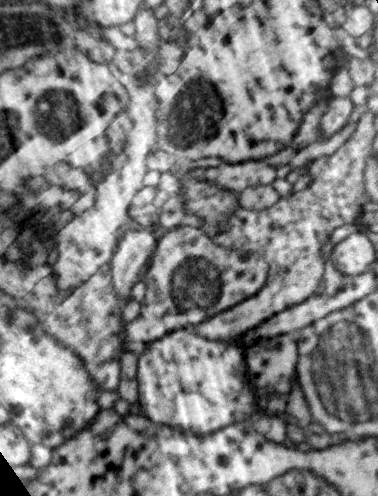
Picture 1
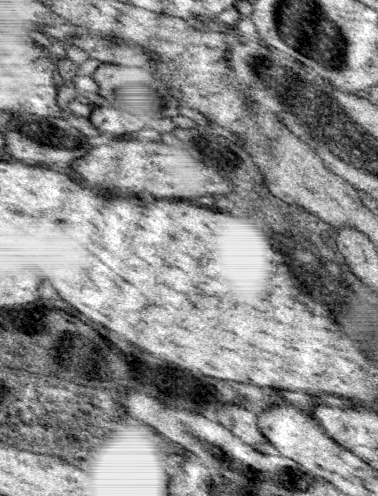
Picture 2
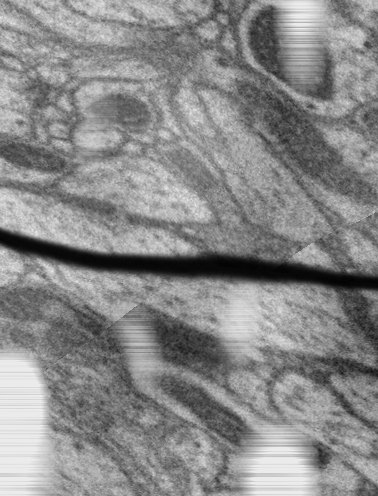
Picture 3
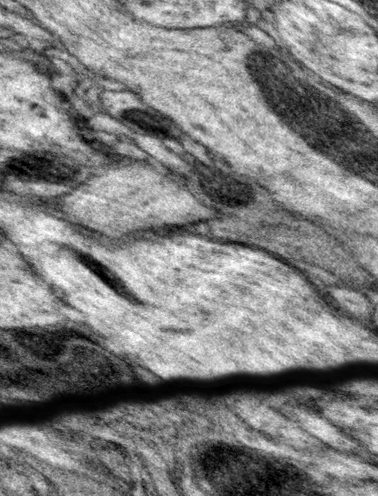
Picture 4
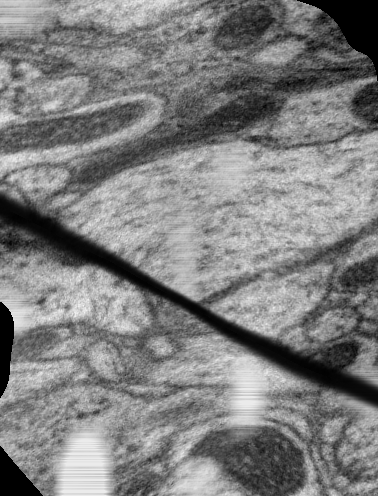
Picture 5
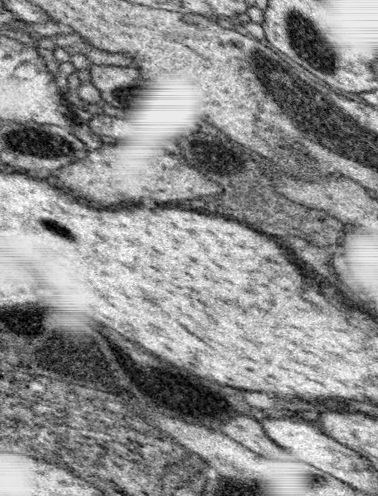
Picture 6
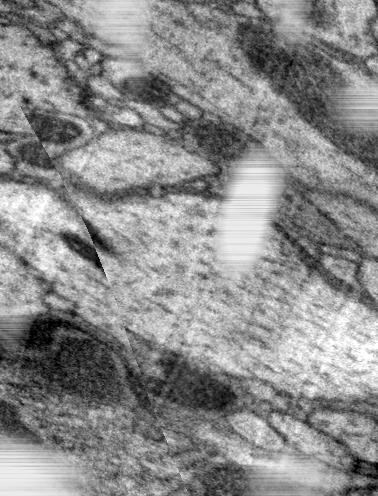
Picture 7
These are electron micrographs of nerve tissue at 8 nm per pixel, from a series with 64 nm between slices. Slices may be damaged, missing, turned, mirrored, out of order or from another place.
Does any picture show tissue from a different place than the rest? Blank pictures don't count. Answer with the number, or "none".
1

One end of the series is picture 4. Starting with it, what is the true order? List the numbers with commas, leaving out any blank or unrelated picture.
4, 7, 6, 2, 3, 5

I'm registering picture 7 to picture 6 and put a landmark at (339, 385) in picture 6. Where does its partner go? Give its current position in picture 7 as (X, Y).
(330, 374)

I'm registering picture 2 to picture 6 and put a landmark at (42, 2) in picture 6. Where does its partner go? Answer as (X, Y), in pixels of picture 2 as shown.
(42, 1)

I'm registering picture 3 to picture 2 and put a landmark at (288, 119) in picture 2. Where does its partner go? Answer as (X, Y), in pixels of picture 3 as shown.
(270, 146)

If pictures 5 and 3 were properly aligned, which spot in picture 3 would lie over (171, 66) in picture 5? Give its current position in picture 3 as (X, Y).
(86, 382)

